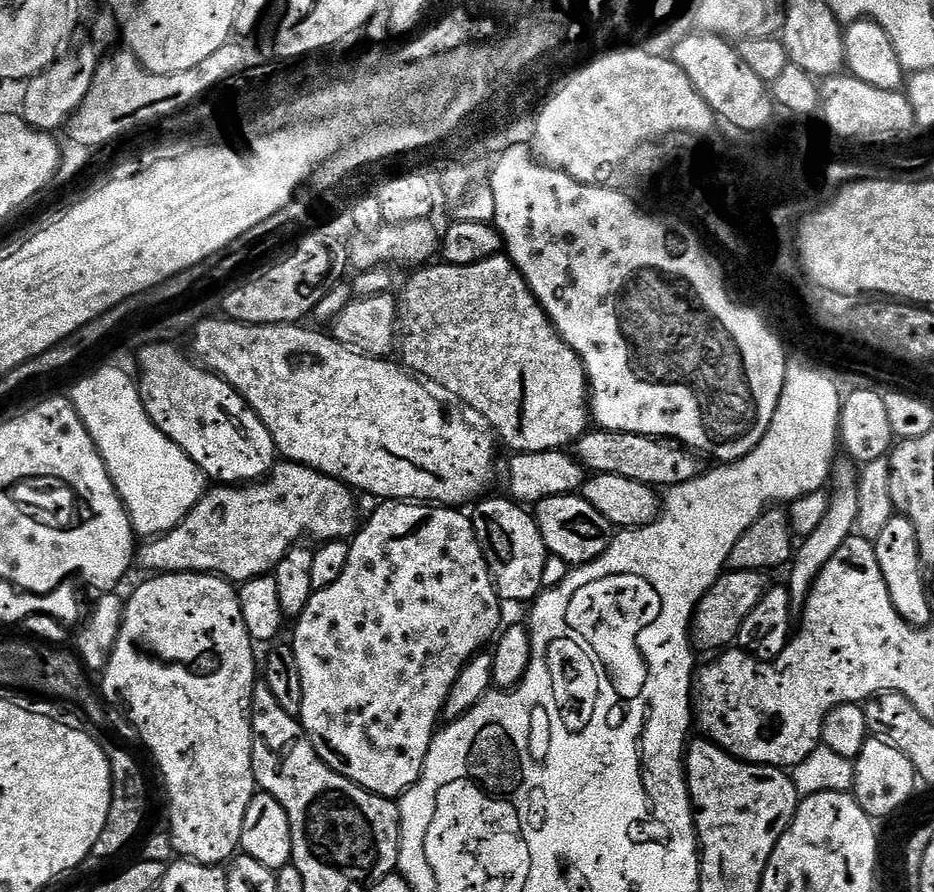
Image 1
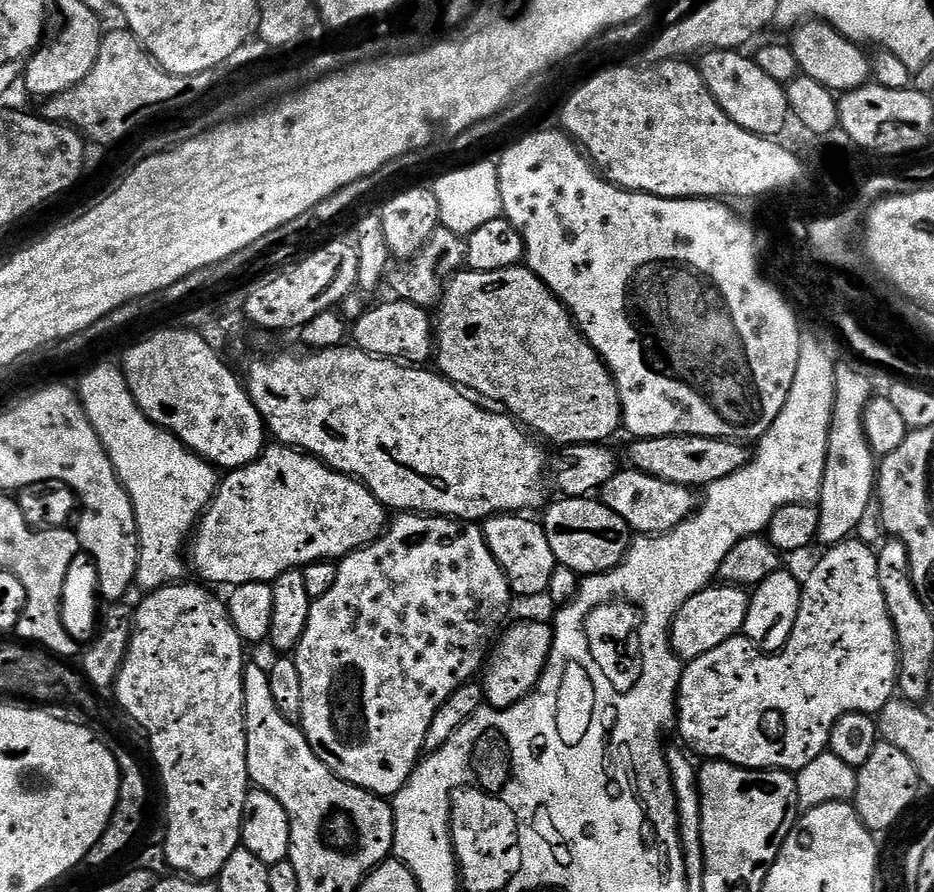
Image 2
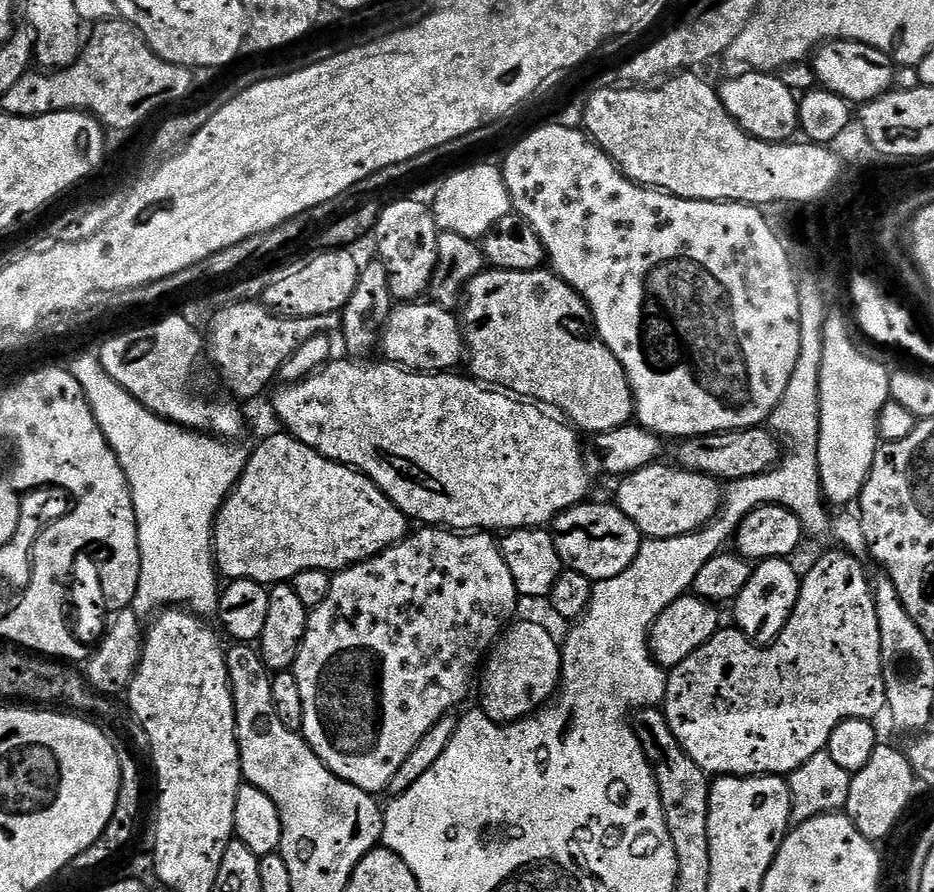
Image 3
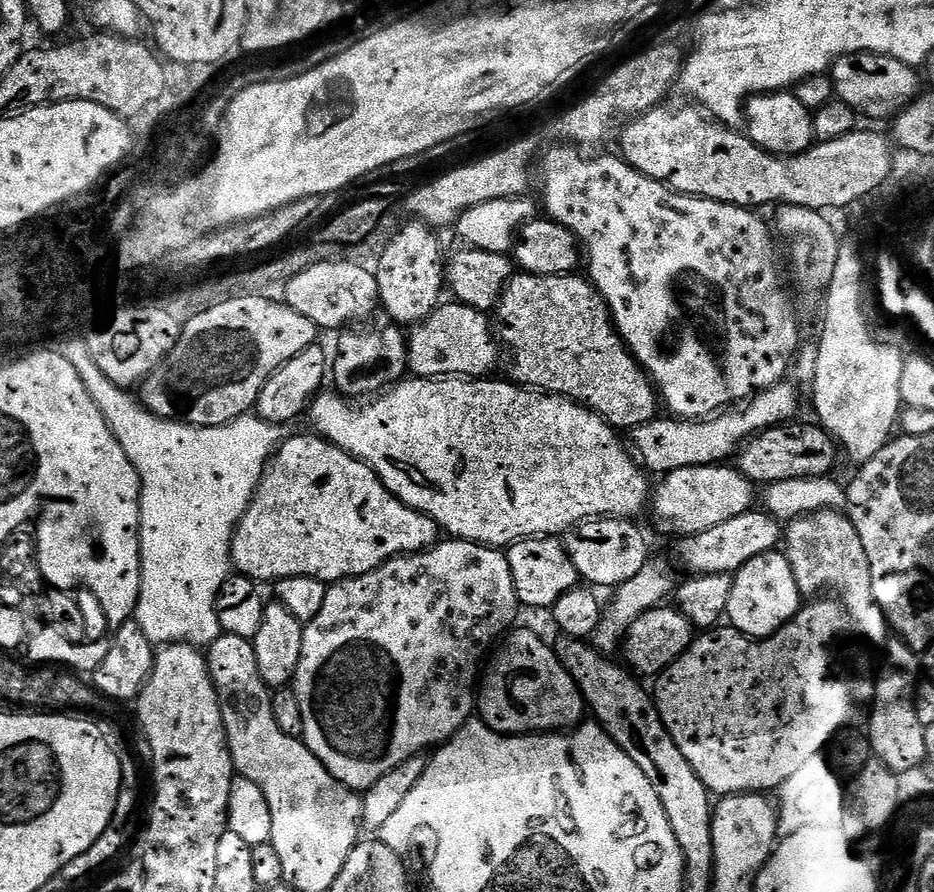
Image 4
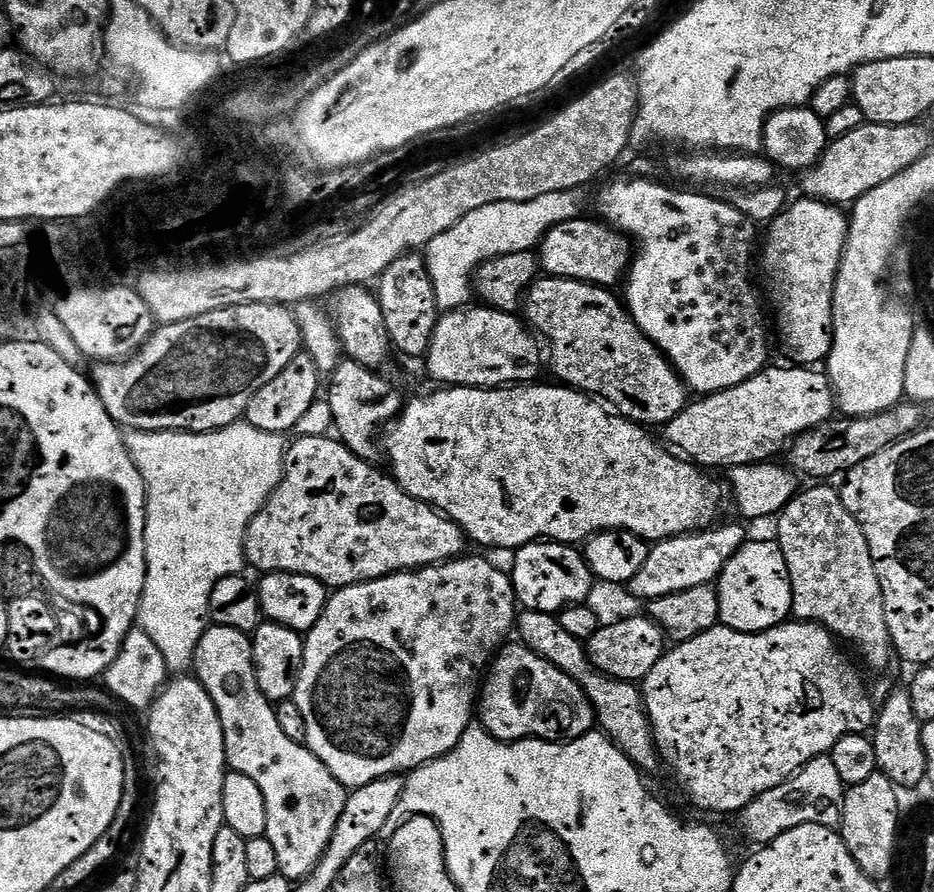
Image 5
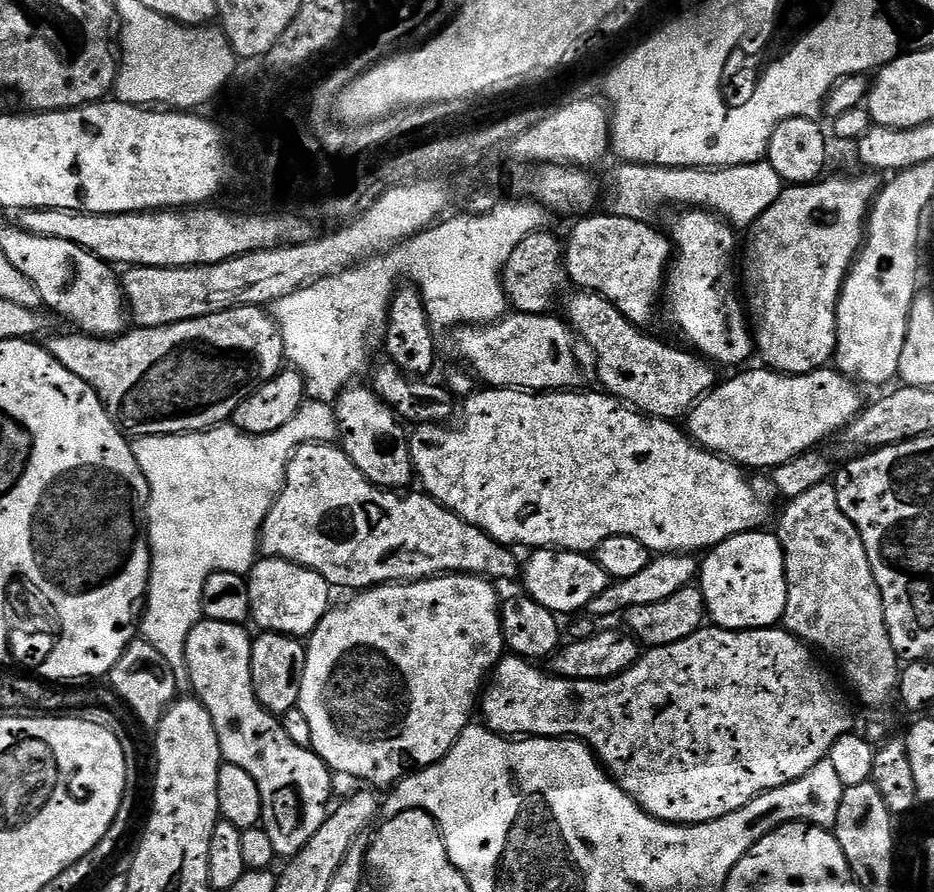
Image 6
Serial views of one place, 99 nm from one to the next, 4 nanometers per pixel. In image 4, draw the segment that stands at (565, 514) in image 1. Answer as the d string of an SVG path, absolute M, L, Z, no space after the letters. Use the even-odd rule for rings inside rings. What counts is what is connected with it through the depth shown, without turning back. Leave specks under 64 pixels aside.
M589 518L571 529L563 537L562 543L570 562L574 562L581 581L597 589L615 590L630 582L630 578L641 572L650 560L647 538L640 533L636 522L628 518Z

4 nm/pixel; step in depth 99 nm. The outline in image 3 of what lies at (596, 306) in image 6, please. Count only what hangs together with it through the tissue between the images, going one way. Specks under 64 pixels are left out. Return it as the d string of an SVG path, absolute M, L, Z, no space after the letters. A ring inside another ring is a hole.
M479 272L466 285L458 319L466 349L466 364L468 360L467 371L479 383L507 390L517 398L527 398L544 406L553 404L557 413L565 412L560 414L584 434L609 432L633 419L636 400L632 397L632 387L624 368L596 335L596 329L590 323L588 303L555 272Z

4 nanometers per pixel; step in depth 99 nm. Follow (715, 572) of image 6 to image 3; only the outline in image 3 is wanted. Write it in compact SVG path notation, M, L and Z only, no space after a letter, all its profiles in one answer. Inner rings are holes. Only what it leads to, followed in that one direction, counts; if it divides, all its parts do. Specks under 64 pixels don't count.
M787 559L759 561L752 569L750 582L746 582L746 590L742 590L742 594L738 594L738 598L734 601L735 627L739 628L749 640L761 646L771 644L780 635L798 602L802 576L788 564L791 563Z

